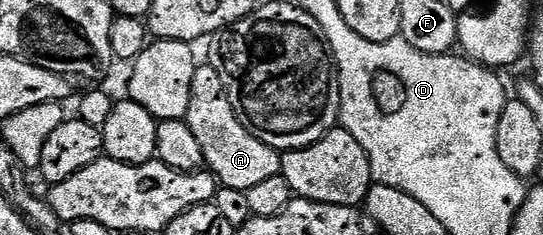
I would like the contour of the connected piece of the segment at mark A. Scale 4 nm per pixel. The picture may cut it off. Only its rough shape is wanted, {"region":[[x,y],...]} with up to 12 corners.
{"region":[[209,62],[185,121],[205,167],[238,194],[282,175],[282,153],[242,125]]}

